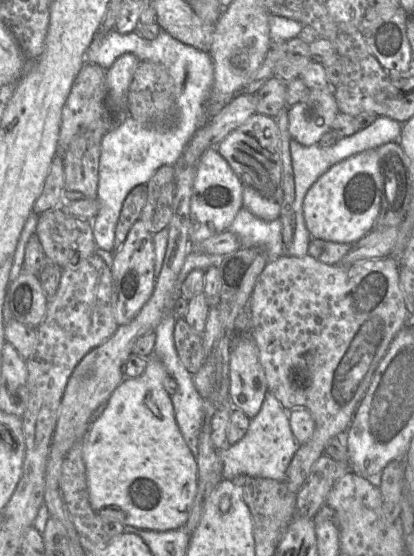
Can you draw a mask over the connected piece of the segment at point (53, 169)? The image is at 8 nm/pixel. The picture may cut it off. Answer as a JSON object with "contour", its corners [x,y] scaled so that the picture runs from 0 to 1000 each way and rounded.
{"contour":[[[143,277],[133,282],[121,300],[101,345],[85,363],[77,383],[94,388],[118,376],[140,372],[147,363],[157,362],[152,358],[155,344],[157,313],[152,279]]]}

